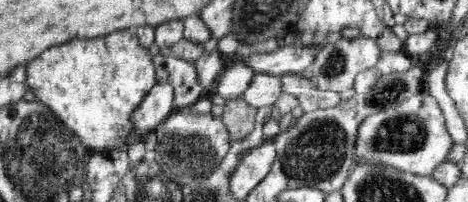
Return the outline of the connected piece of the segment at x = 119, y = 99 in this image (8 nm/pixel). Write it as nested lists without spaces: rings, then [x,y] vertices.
[[[115,31],[97,39],[73,39],[71,43],[49,47],[37,59],[27,63],[26,85],[43,105],[53,113],[81,140],[87,149],[105,150],[127,146],[131,111],[143,101],[147,92],[156,85],[156,72],[149,49],[141,47],[133,31]]]

